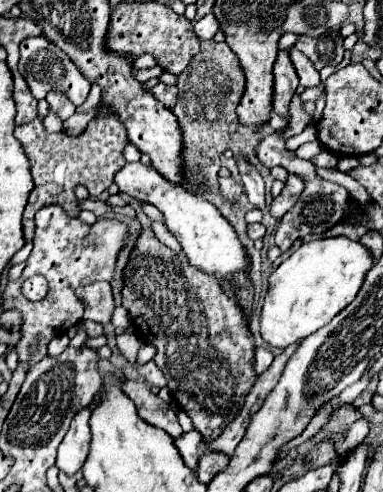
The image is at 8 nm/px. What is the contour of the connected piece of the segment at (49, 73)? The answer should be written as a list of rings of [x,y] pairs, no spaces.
[[[44,35],[38,37],[28,37],[24,39],[24,43],[20,43],[20,61],[18,61],[18,71],[20,75],[24,75],[32,95],[36,99],[44,99],[48,95],[48,91],[64,91],[64,95],[68,95],[68,99],[80,107],[90,91],[90,83],[84,79],[84,75],[80,75],[80,71],[76,69],[76,65],[62,55],[62,51],[56,49],[56,57],[50,59],[48,63],[42,63],[42,45],[52,45],[48,43],[48,39],[44,39]]]

